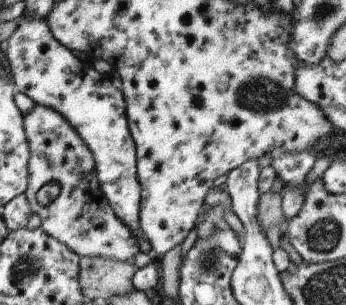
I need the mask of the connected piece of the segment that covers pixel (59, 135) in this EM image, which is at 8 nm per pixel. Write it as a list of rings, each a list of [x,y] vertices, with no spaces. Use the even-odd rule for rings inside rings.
[[[39,103],[23,115],[23,121],[29,145],[29,179],[24,195],[32,213],[39,215],[43,231],[80,257],[97,256],[133,263],[135,255],[141,251],[139,241],[128,231],[127,225],[117,219],[105,199],[99,187],[93,153],[79,133],[57,111]],[[46,183],[57,183],[60,193],[49,205],[41,206],[35,195]]]

